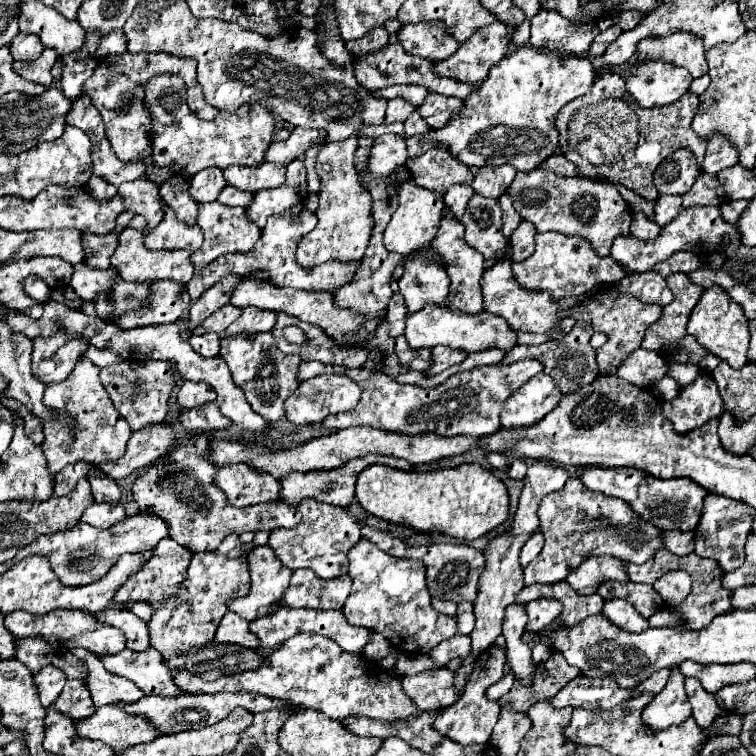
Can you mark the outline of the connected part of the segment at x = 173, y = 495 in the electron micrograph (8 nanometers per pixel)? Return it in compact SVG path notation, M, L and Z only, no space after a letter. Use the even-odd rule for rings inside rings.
M202 444L202 448L194 446L182 446L178 448L178 452L172 452L170 456L162 458L148 468L148 472L144 476L140 476L134 486L132 486L132 494L134 500L138 502L140 510L150 510L154 514L158 514L160 518L164 518L170 524L170 532L172 538L182 544L184 548L190 548L192 552L204 552L204 550L216 550L218 544L230 536L230 534L242 534L242 532L258 532L258 530L274 530L274 528L294 528L300 522L300 512L294 506L282 504L282 502L266 502L266 504L254 504L254 506L244 506L244 508L236 508L232 506L224 492L214 484L214 472L218 470L218 466L214 466L210 462L210 446Z

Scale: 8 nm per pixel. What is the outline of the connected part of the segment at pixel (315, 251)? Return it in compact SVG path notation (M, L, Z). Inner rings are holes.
M350 136L342 144L324 144L318 152L316 172L320 176L320 206L316 210L318 226L302 236L296 248L296 262L302 268L312 268L328 260L358 260L368 248L374 218L372 218L372 196L360 180L360 172L354 164L354 154L358 148L358 136Z

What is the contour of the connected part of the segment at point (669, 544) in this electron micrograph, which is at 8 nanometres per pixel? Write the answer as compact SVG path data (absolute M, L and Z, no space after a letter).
M670 530L664 532L664 540L666 540L666 548L676 554L676 556L686 556L692 552L692 540L694 540L694 532L682 532L682 530Z

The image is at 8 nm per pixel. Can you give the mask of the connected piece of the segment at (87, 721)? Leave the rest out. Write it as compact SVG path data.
M114 706L96 708L92 716L72 722L80 738L100 740L114 748L114 752L122 752L122 748L134 744L150 742L158 736L158 732L150 728L148 720L142 720L142 716L130 716Z

